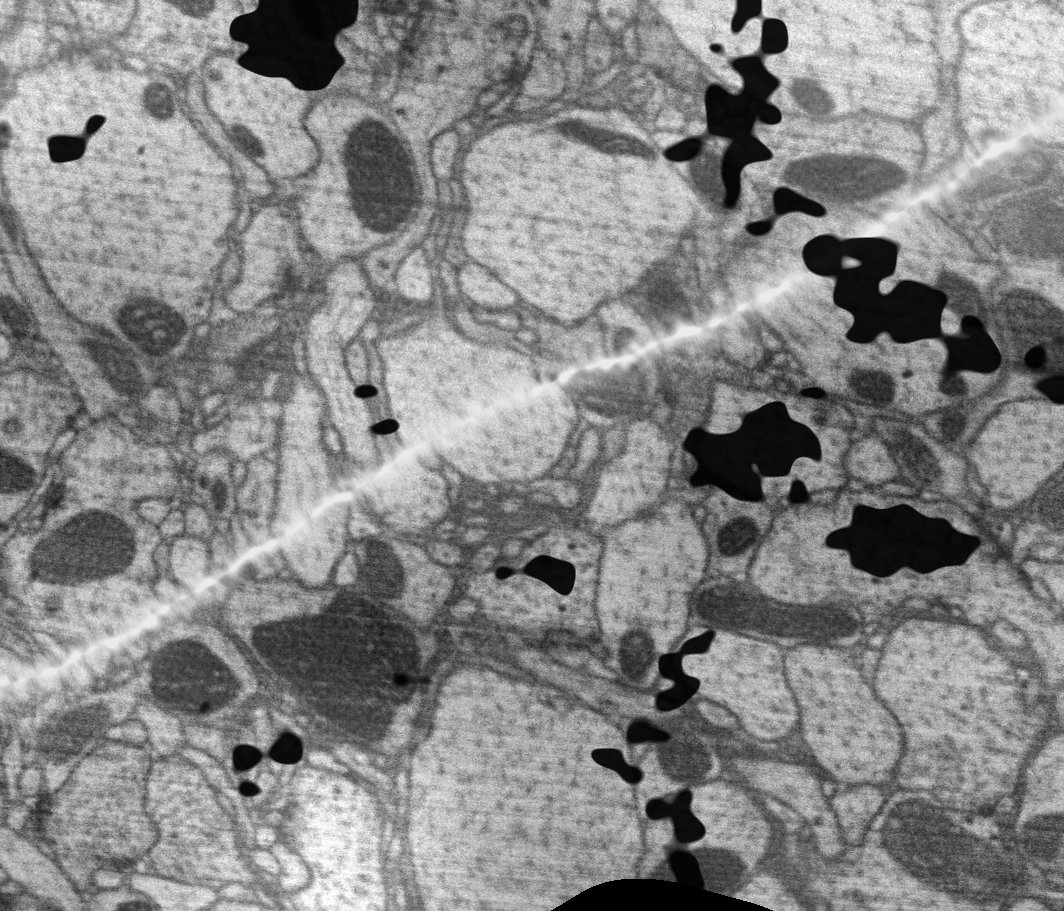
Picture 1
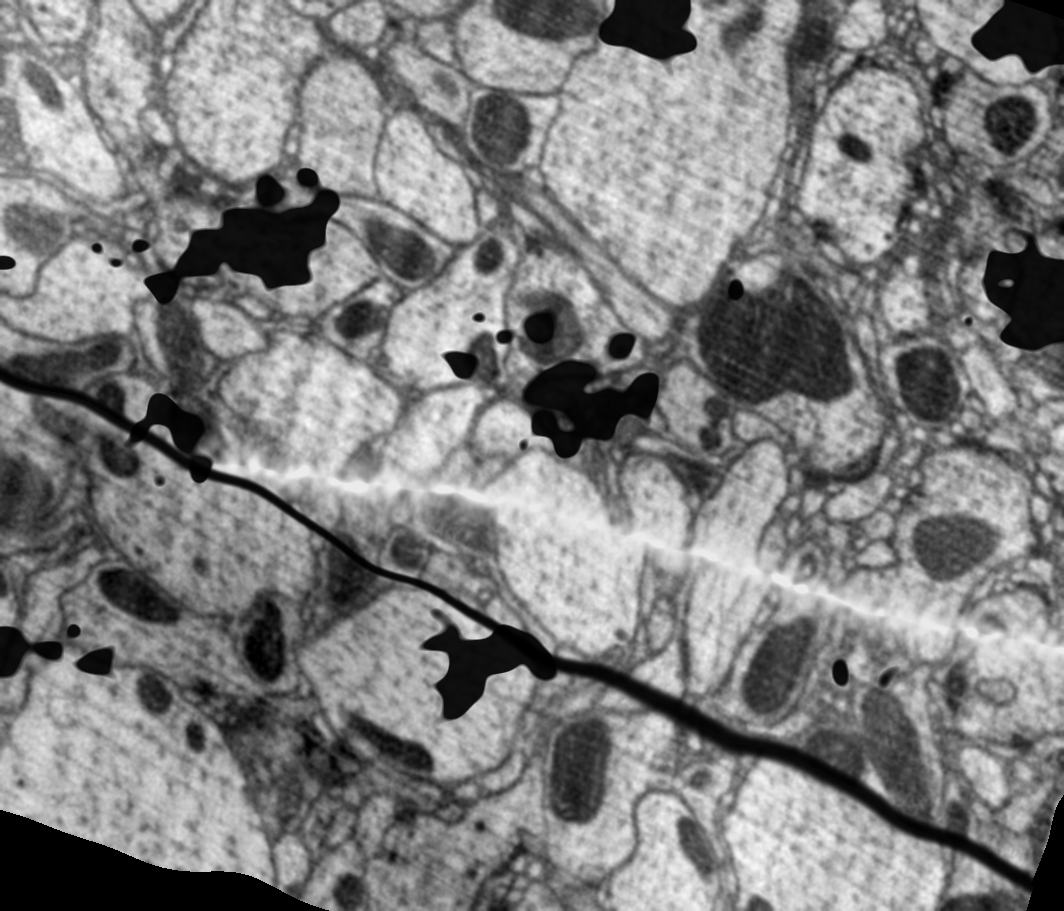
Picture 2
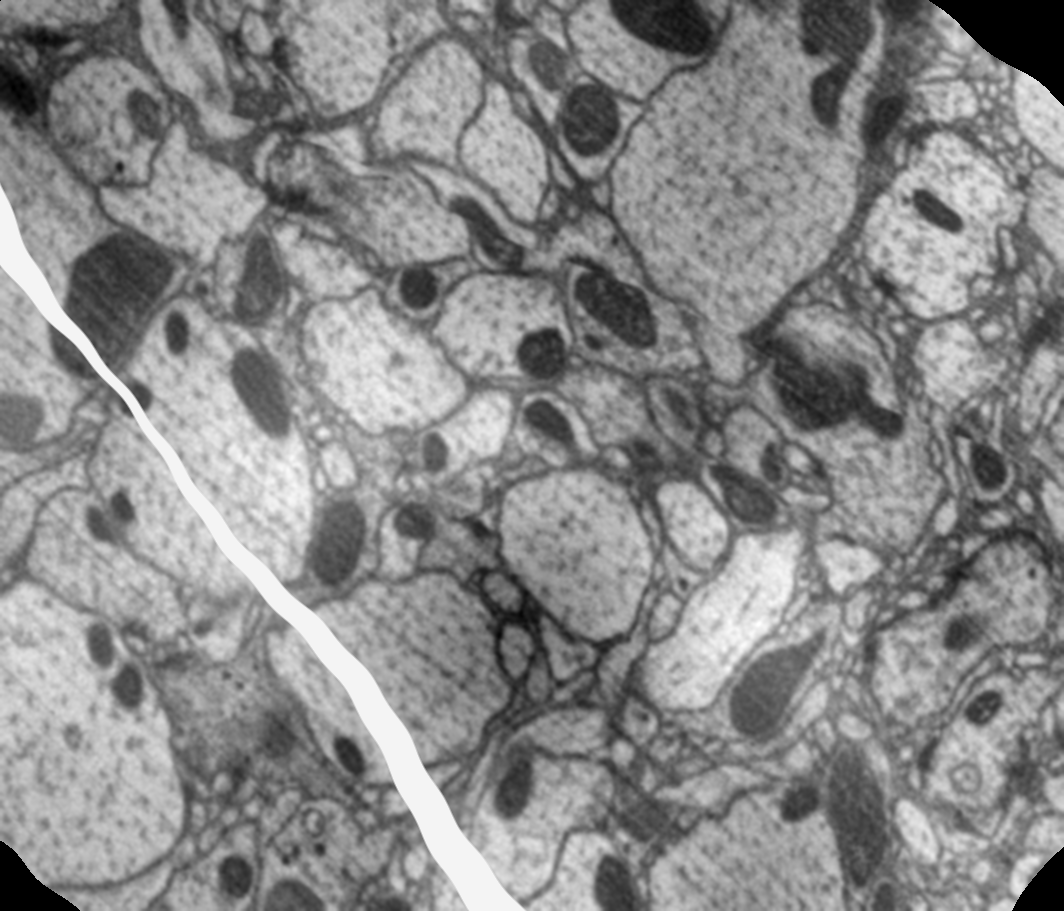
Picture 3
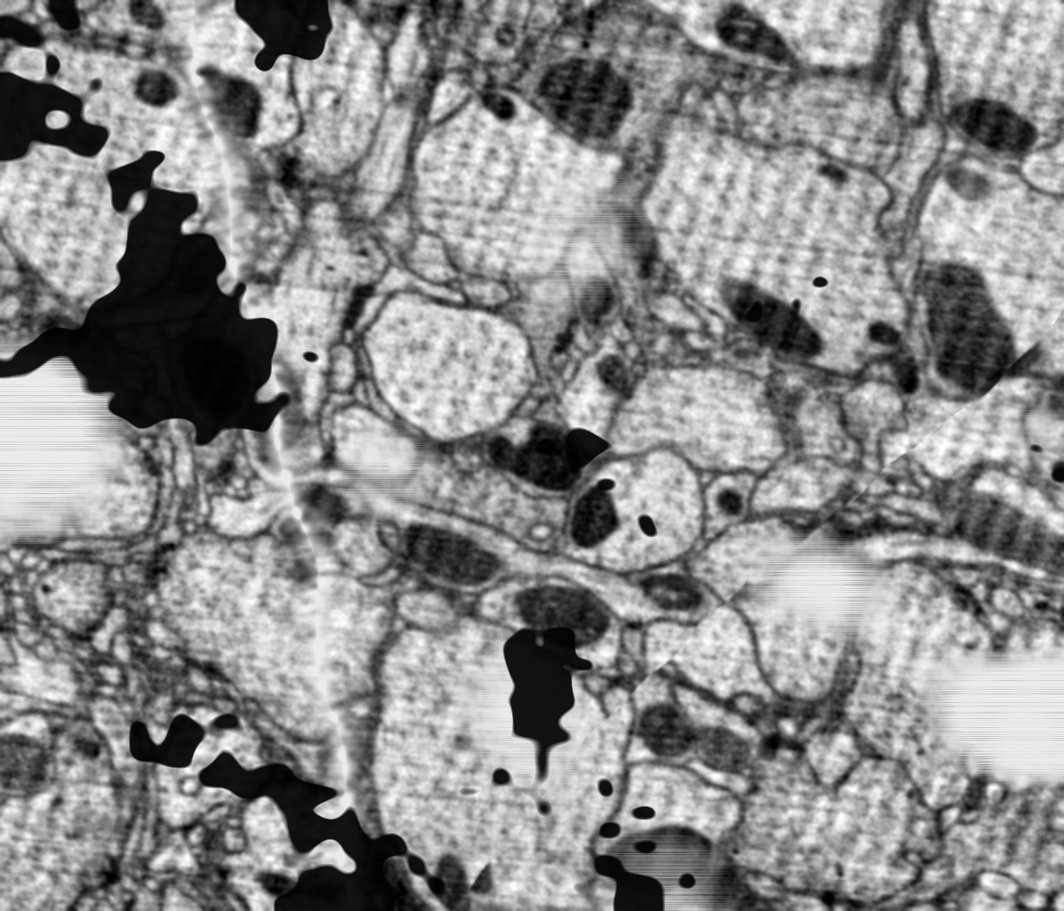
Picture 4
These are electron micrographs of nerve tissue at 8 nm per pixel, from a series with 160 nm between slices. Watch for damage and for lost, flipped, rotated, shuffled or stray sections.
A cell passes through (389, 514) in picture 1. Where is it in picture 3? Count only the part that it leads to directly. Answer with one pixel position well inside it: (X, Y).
(699, 533)

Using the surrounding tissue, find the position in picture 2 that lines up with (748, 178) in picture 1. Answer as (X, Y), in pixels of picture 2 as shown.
(235, 627)

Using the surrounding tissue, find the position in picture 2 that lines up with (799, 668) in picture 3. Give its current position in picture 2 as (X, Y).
(810, 638)

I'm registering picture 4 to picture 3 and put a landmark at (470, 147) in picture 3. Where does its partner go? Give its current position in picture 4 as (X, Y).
(756, 640)

